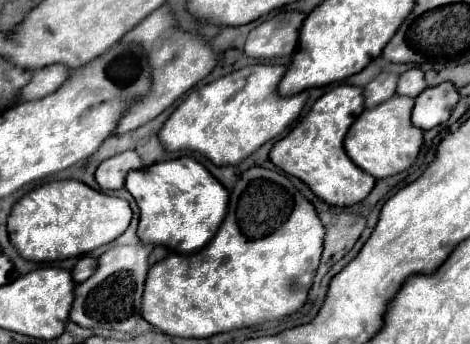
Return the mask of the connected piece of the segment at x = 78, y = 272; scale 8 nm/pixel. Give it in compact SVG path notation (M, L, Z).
M89 255L81 257L81 259L77 261L77 265L73 267L73 271L71 271L73 281L75 281L75 283L81 283L81 281L89 279L89 275L91 275L93 269L95 269L95 265L97 265L97 259L93 259L93 257L89 257Z

